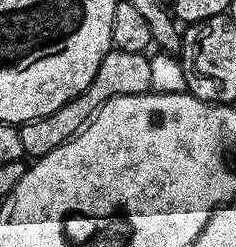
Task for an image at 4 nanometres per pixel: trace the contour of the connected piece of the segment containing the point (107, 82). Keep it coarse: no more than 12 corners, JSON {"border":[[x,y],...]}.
{"border":[[108,51],[61,109],[18,124],[36,160],[78,135],[113,97],[151,91],[150,58]]}

